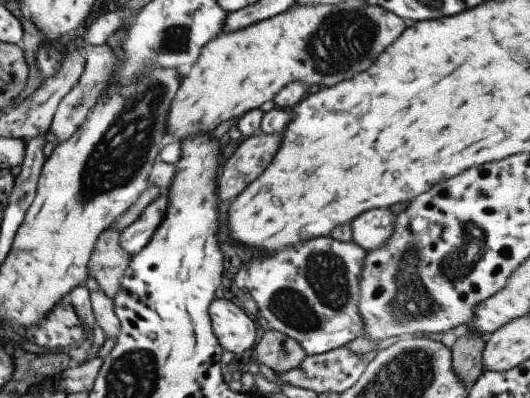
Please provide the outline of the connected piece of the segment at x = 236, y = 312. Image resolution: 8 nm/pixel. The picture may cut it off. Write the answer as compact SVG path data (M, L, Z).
M212 299L207 308L215 340L226 352L240 354L252 348L256 326L243 308L226 299Z

